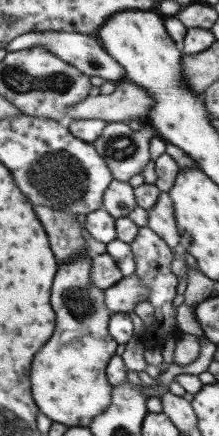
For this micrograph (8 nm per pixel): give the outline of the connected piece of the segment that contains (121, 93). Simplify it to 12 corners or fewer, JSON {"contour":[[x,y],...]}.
{"contour":[[139,85],[84,97],[57,120],[146,122],[154,101]]}

